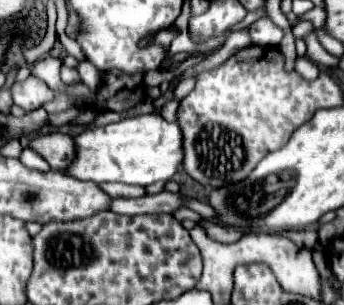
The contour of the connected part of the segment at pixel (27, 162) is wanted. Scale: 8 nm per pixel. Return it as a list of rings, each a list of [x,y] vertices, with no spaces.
[[[26,148],[26,150],[22,152],[20,160],[22,160],[24,166],[28,166],[28,168],[32,168],[32,170],[40,170],[40,172],[48,172],[48,170],[50,170],[50,164],[48,164],[46,160],[42,160],[40,154],[34,154],[32,148]]]

